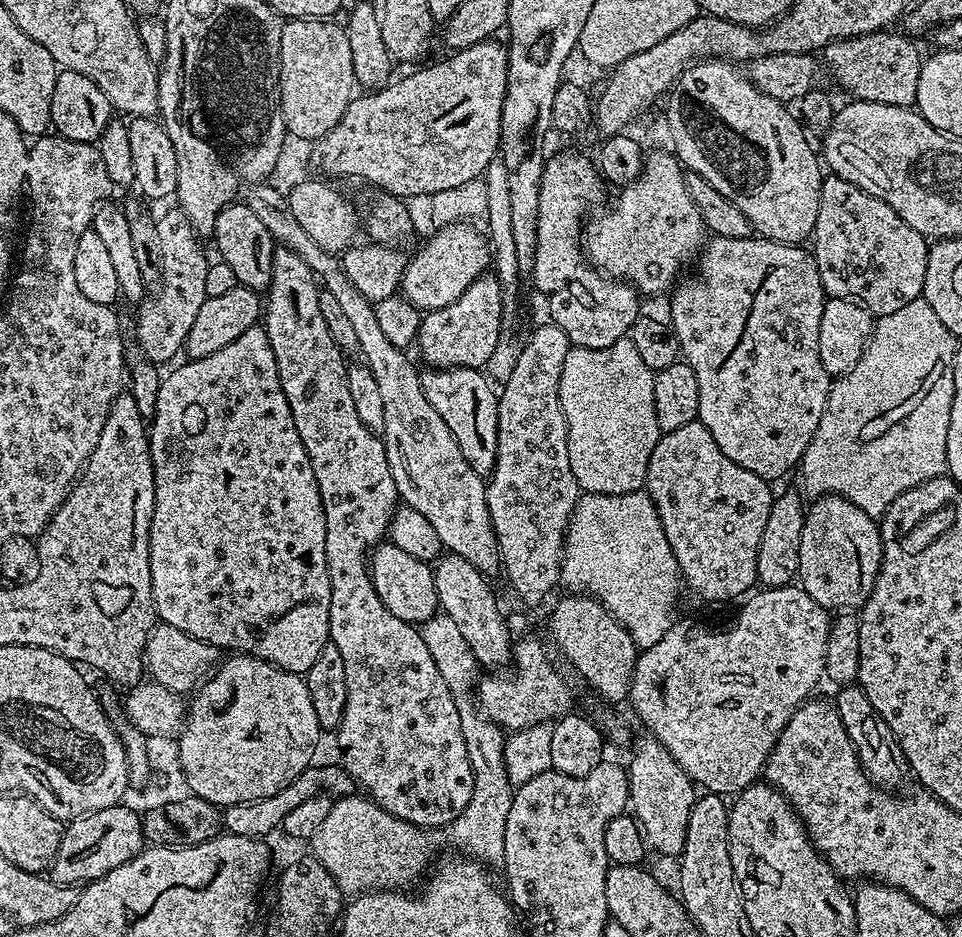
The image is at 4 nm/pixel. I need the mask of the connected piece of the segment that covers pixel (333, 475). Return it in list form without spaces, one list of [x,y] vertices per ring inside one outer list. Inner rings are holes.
[[[277,247],[276,253],[274,254],[274,270],[272,271],[272,282],[266,289],[266,307],[262,312],[262,326],[268,332],[270,338],[270,344],[276,355],[276,361],[278,362],[278,374],[280,375],[280,385],[282,390],[286,394],[286,402],[290,402],[290,414],[294,418],[294,426],[298,426],[298,434],[302,438],[302,446],[306,446],[306,454],[310,454],[310,462],[314,466],[314,478],[318,478],[318,490],[322,494],[322,506],[324,507],[324,513],[326,514],[326,566],[328,567],[328,573],[330,574],[330,630],[328,631],[330,637],[330,643],[334,646],[338,646],[338,651],[342,654],[342,662],[346,662],[346,714],[340,727],[335,729],[334,736],[340,743],[340,756],[339,759],[342,761],[344,769],[352,775],[353,780],[356,781],[357,785],[366,793],[367,799],[371,800],[372,803],[377,804],[382,810],[390,813],[394,818],[398,818],[402,822],[410,822],[414,826],[423,828],[425,830],[433,830],[432,828],[444,828],[447,829],[453,822],[455,822],[459,816],[470,806],[472,802],[472,796],[475,794],[476,787],[474,786],[474,770],[472,769],[472,763],[470,762],[470,754],[468,753],[468,747],[466,746],[466,738],[462,734],[462,718],[458,718],[458,706],[454,706],[454,698],[452,697],[452,691],[450,686],[446,686],[445,679],[442,678],[442,674],[438,672],[438,666],[434,664],[434,658],[430,656],[430,649],[426,646],[426,642],[422,638],[420,628],[415,624],[407,624],[402,622],[402,618],[394,618],[394,614],[390,614],[390,610],[386,610],[386,606],[382,604],[382,598],[378,596],[378,590],[374,588],[374,582],[372,581],[372,574],[370,571],[370,553],[378,544],[381,543],[389,535],[392,519],[396,513],[398,507],[398,501],[400,500],[399,492],[395,488],[394,475],[390,470],[390,462],[387,460],[387,450],[385,448],[383,439],[377,433],[372,432],[363,424],[361,418],[358,416],[357,407],[354,406],[354,401],[350,396],[350,387],[347,386],[347,374],[348,364],[346,363],[345,353],[335,344],[334,339],[330,336],[329,327],[326,326],[326,321],[322,318],[321,307],[319,306],[319,294],[322,291],[321,285],[318,283],[318,277],[315,272],[310,270],[310,266],[302,258],[298,258],[298,254],[291,251],[289,248]]]

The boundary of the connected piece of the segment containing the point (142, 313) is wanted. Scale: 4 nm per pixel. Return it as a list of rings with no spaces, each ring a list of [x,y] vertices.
[[[179,206],[156,216],[158,239],[162,246],[162,282],[154,294],[140,301],[136,312],[136,338],[150,361],[168,360],[188,343],[190,326],[202,310],[206,294],[206,270],[210,257],[204,253],[201,237],[197,236],[190,218]]]

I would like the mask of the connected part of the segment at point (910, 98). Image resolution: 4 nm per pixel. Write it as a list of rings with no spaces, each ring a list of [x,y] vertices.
[[[896,30],[867,32],[845,40],[830,42],[822,50],[822,60],[828,63],[832,76],[851,95],[866,102],[882,102],[886,106],[910,108],[918,94],[918,74],[922,55],[916,49],[915,39]]]

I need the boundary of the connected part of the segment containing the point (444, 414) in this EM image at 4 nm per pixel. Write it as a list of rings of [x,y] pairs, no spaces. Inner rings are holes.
[[[438,368],[421,371],[420,378],[426,398],[449,426],[455,442],[458,442],[458,447],[462,450],[462,458],[470,462],[470,470],[485,478],[491,476],[498,458],[498,392],[491,388],[493,385],[488,376],[474,368]]]

